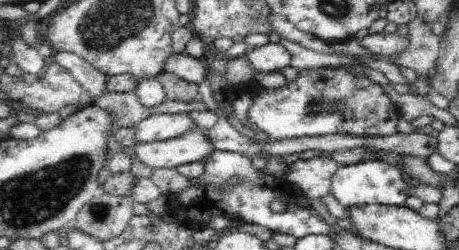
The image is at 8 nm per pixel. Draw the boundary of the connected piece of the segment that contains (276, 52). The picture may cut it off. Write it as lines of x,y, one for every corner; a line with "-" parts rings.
267,43
264,46
250,48
245,52
249,66
263,72
275,72
290,66
291,54
280,43

